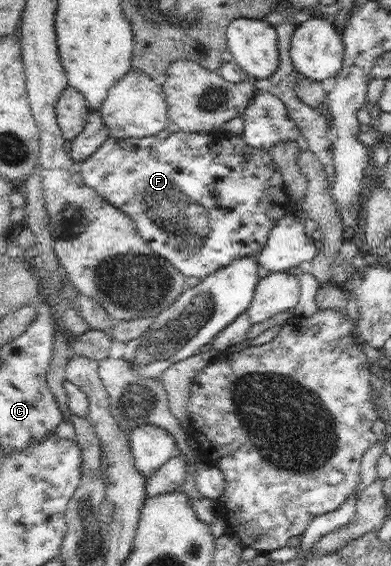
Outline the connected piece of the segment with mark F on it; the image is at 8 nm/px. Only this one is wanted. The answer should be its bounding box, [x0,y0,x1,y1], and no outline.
[79,129,292,280]

